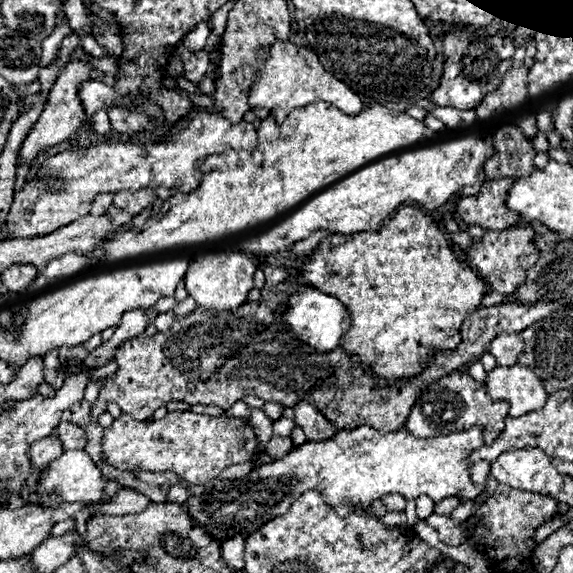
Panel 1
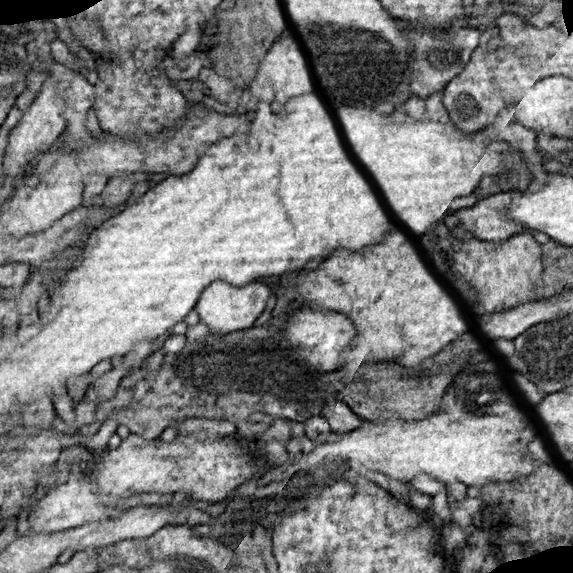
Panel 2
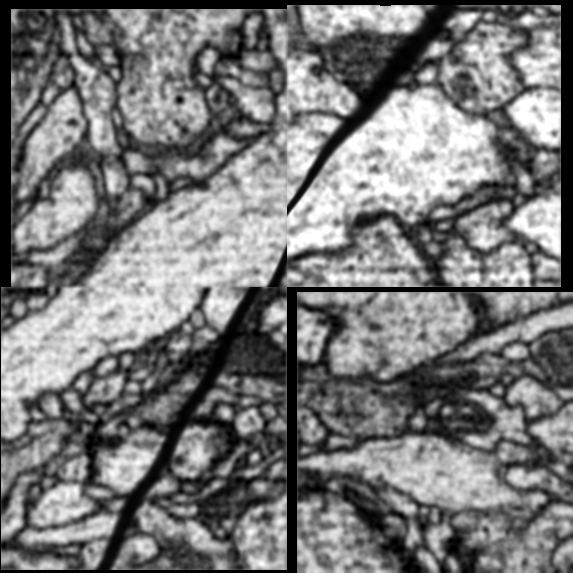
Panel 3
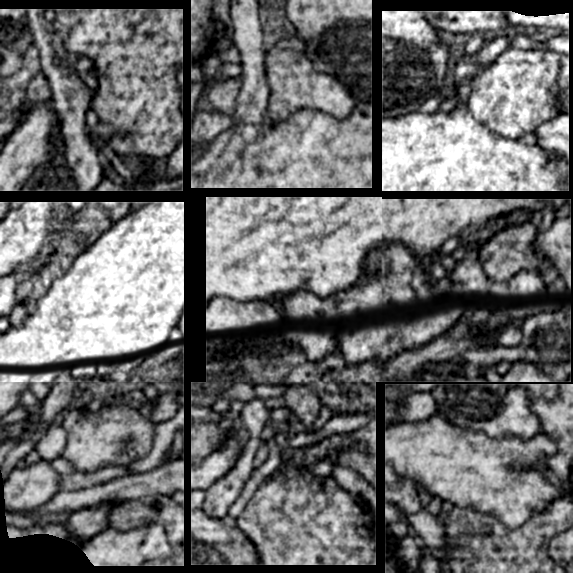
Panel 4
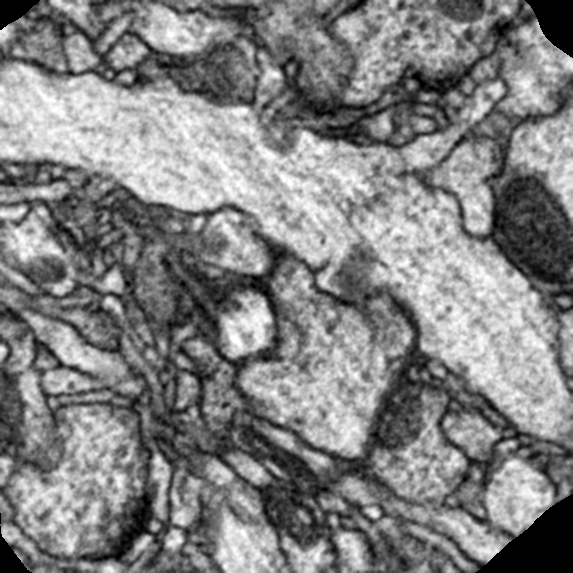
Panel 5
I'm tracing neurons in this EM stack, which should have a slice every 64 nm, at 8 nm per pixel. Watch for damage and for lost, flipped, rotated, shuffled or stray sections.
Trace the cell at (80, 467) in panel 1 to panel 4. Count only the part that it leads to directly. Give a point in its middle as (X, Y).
(23, 490)

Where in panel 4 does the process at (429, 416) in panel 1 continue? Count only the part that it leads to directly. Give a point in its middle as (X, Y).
(476, 401)

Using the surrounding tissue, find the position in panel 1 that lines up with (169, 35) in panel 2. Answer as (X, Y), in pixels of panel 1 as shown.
(179, 33)

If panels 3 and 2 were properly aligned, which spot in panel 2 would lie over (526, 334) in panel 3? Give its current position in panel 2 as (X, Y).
(511, 329)

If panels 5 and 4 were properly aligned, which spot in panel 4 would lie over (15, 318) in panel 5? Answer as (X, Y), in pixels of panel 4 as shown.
(139, 500)

